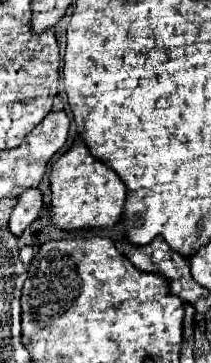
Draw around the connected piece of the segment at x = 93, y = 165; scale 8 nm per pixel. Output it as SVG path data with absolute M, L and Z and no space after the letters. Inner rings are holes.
M83 143L73 145L67 153L63 153L49 177L51 189L51 219L57 229L63 231L81 231L81 229L97 229L111 227L119 221L127 189L119 175L105 167L105 163L97 161Z

